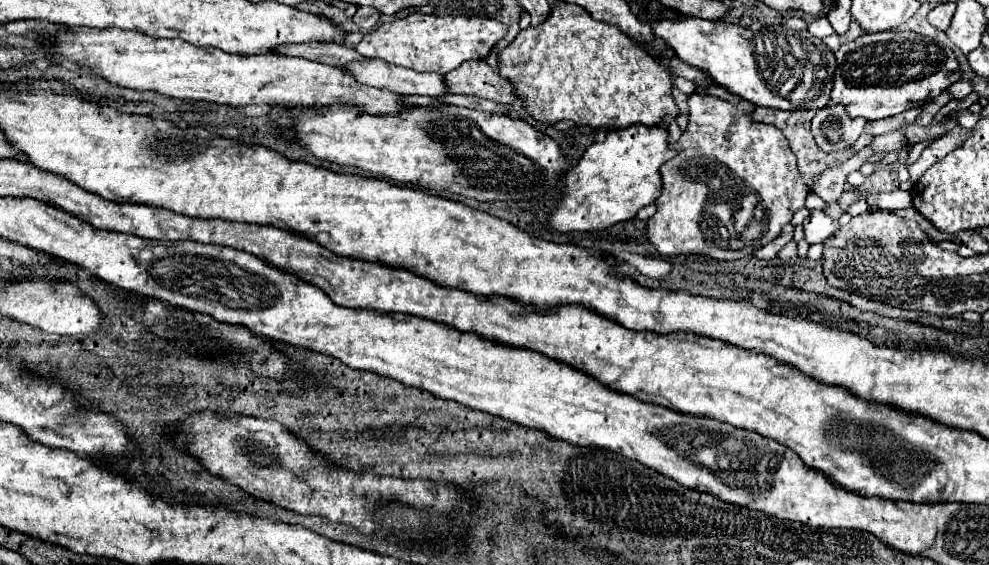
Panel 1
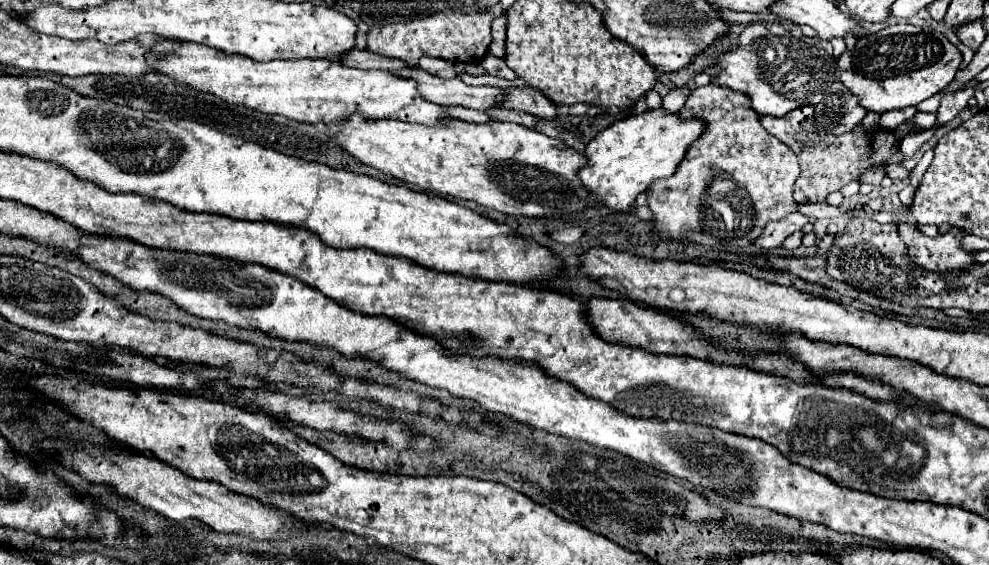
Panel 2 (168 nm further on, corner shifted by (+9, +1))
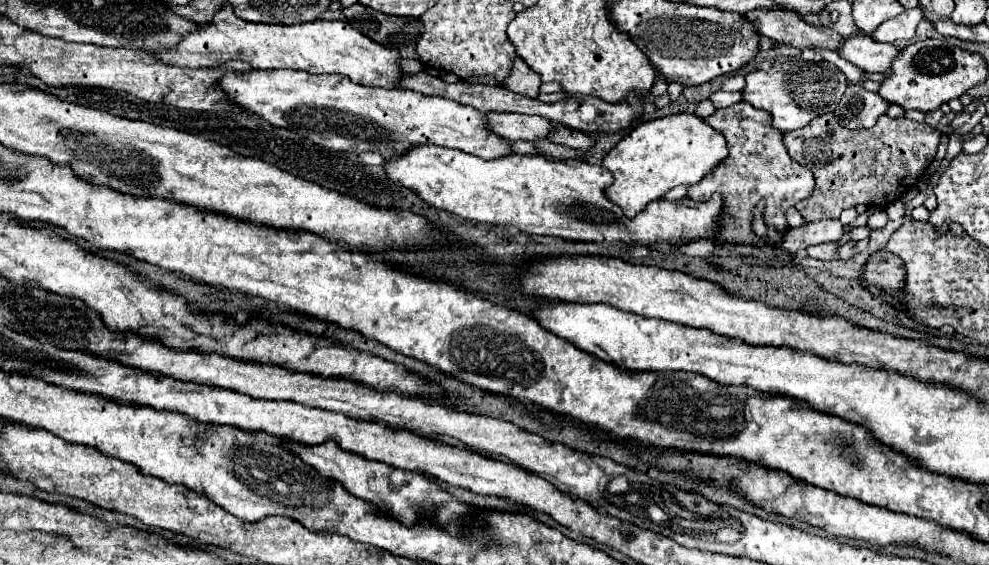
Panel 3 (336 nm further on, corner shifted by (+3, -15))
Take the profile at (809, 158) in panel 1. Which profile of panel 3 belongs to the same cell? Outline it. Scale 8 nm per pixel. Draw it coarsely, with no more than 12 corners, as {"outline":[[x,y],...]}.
{"outline":[[833,114],[785,132],[815,190],[807,222],[885,206],[917,184],[939,130],[881,116],[849,132]]}

